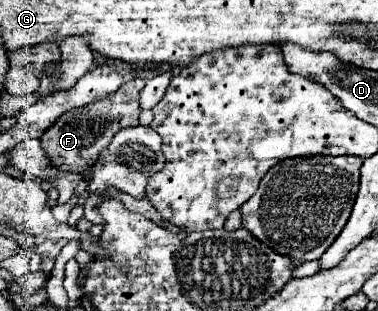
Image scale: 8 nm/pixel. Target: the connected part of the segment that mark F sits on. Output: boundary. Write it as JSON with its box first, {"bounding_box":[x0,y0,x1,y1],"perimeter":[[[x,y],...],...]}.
{"bounding_box":[41,78,145,174],"perimeter":[[[139,78],[125,82],[119,90],[115,90],[115,94],[109,94],[107,98],[101,98],[99,102],[93,102],[89,106],[79,106],[75,110],[69,110],[67,114],[63,114],[63,118],[59,118],[41,136],[41,146],[47,150],[51,162],[65,172],[83,174],[95,162],[95,158],[99,158],[99,154],[105,150],[105,146],[109,146],[111,138],[119,130],[139,124],[141,110],[139,110],[137,98],[139,98],[139,92],[143,86],[145,86],[145,80],[139,80]]]}

